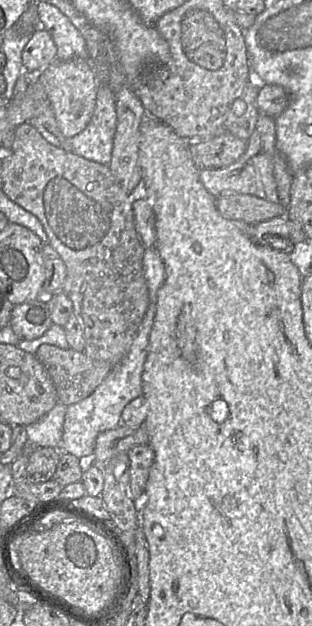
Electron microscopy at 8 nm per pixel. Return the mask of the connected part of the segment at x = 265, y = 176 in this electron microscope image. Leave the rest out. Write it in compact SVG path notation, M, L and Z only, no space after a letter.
M260 114L256 127L247 142L245 152L234 163L223 168L203 168L200 171L200 181L213 196L225 194L247 194L279 202L277 185L273 174L273 159L276 153L276 125L275 119Z

